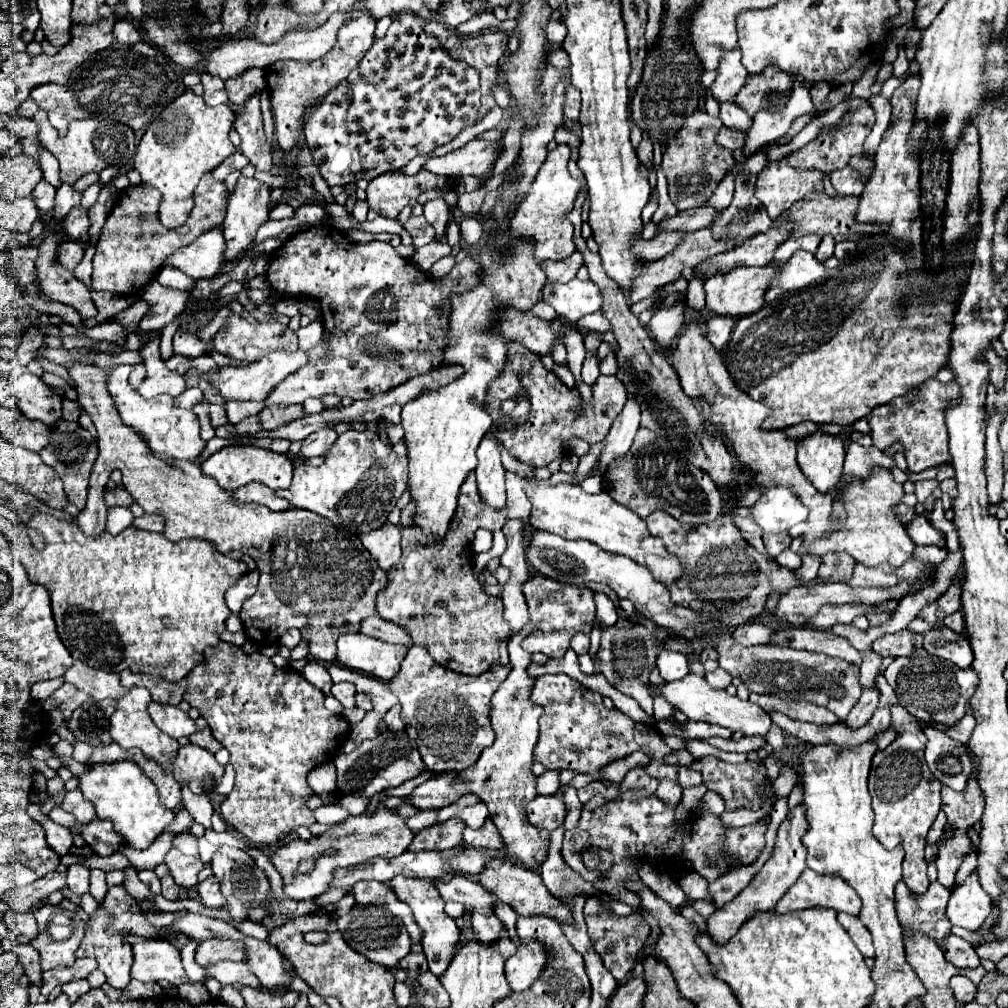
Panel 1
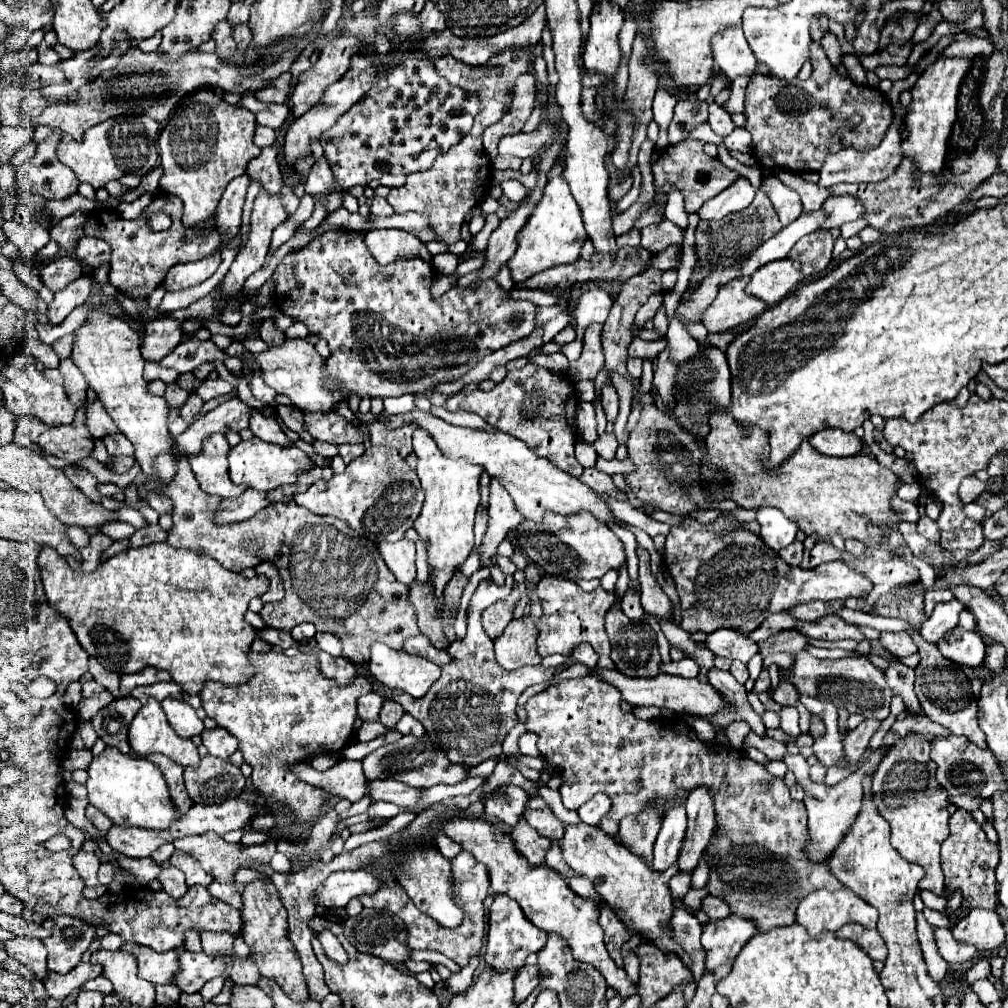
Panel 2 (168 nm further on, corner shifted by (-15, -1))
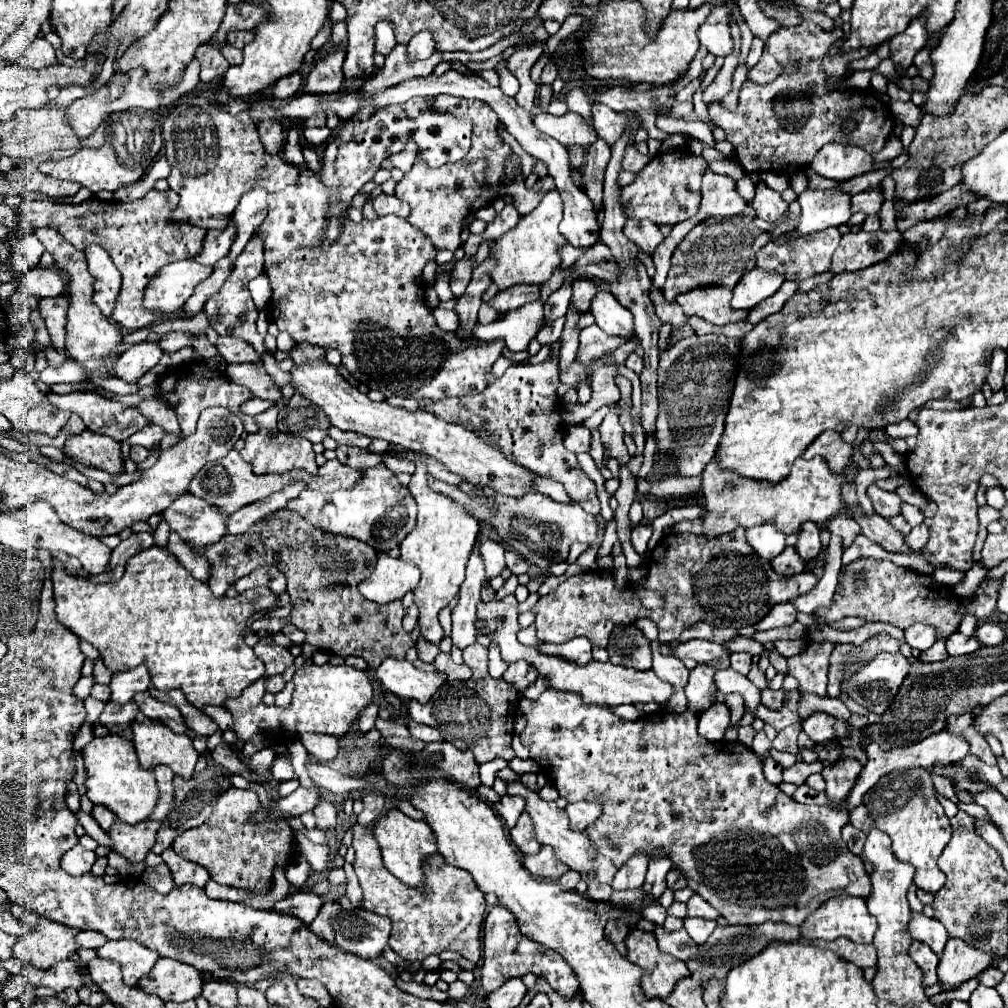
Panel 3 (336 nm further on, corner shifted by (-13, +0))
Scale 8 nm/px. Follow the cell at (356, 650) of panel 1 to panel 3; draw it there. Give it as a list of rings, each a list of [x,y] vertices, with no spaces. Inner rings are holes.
[[[387,656],[375,672],[387,692],[403,700],[417,700],[421,704],[425,704],[445,682],[445,674],[419,670],[405,658]]]

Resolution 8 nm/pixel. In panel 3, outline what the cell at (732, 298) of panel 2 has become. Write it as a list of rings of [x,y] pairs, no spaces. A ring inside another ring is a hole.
[[[703,286],[677,296],[677,302],[685,316],[699,316],[709,324],[725,326],[729,322],[745,320],[749,314],[749,310],[733,310],[731,296],[733,290],[727,286]]]

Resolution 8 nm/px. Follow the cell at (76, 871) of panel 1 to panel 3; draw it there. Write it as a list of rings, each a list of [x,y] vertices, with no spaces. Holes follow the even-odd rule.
[[[77,844],[75,848],[71,848],[63,854],[61,868],[71,876],[83,876],[83,874],[91,872],[91,866],[95,864],[95,860],[97,860],[95,852],[89,852],[81,844]]]

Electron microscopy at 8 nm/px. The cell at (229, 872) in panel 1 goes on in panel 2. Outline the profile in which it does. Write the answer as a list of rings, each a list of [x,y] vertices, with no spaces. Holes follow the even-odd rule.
[[[253,881],[245,885],[243,891],[243,939],[251,947],[251,957],[255,957],[255,965],[263,977],[275,979],[275,983],[293,999],[293,1001],[307,1001],[311,999],[303,973],[301,961],[295,953],[295,947],[289,939],[287,929],[287,911],[279,901],[279,893],[273,881]]]

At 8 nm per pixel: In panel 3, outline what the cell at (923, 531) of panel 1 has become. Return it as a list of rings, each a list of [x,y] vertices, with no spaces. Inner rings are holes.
[[[927,524],[915,526],[915,528],[905,536],[905,540],[909,540],[909,544],[913,544],[913,548],[923,548],[923,546],[929,542],[929,528],[927,528]]]

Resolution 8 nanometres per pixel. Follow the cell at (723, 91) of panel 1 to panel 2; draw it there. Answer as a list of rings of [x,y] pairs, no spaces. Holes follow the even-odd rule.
[[[727,29],[711,39],[713,59],[721,71],[733,81],[739,75],[753,75],[755,69],[755,55],[747,45],[743,29]]]

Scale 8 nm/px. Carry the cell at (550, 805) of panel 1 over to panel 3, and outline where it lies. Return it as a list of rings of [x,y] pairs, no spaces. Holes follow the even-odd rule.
[[[523,812],[519,816],[515,828],[511,830],[511,838],[519,846],[519,850],[525,854],[537,854],[541,850],[541,844],[535,838],[535,826],[533,826],[527,812]]]

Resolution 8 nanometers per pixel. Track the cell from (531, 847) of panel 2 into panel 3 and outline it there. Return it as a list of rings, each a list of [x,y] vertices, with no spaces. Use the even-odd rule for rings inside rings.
[[[543,846],[539,854],[519,854],[521,864],[533,874],[533,876],[541,876],[541,878],[551,878],[557,880],[561,878],[563,872],[567,872],[569,868],[555,856],[555,850],[551,846]]]

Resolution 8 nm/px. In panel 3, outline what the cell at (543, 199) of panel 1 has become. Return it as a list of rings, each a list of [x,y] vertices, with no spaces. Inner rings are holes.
[[[553,188],[543,196],[543,200],[533,212],[521,216],[515,228],[511,228],[507,234],[495,240],[497,266],[493,268],[491,276],[501,290],[515,284],[543,284],[551,278],[551,274],[561,264],[559,248],[567,244],[567,238],[559,232],[561,216],[563,216],[563,202],[557,188]]]

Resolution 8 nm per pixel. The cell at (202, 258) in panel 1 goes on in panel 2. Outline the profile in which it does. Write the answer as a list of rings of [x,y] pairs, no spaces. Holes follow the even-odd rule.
[[[215,253],[211,257],[203,257],[193,263],[179,263],[175,267],[171,267],[171,273],[167,273],[163,287],[165,287],[165,291],[179,291],[179,289],[199,285],[217,271],[219,263],[221,263],[219,253]]]

